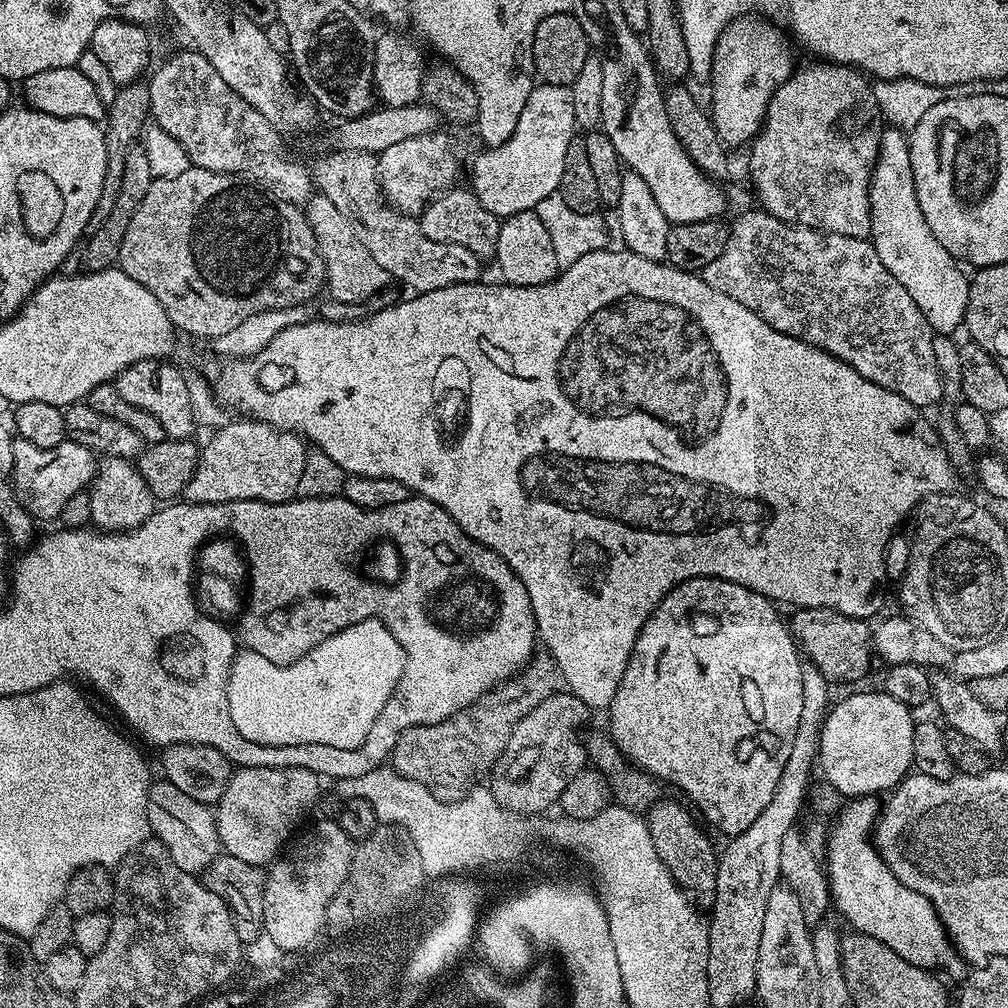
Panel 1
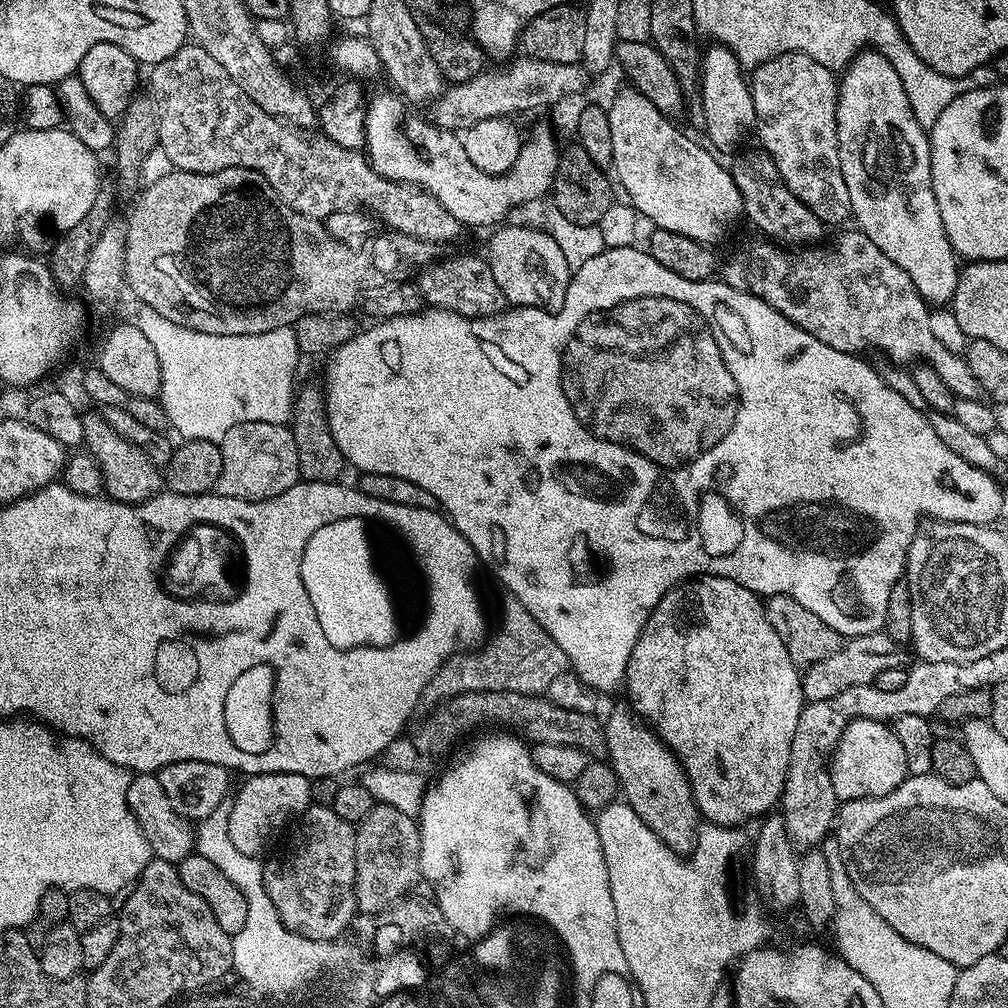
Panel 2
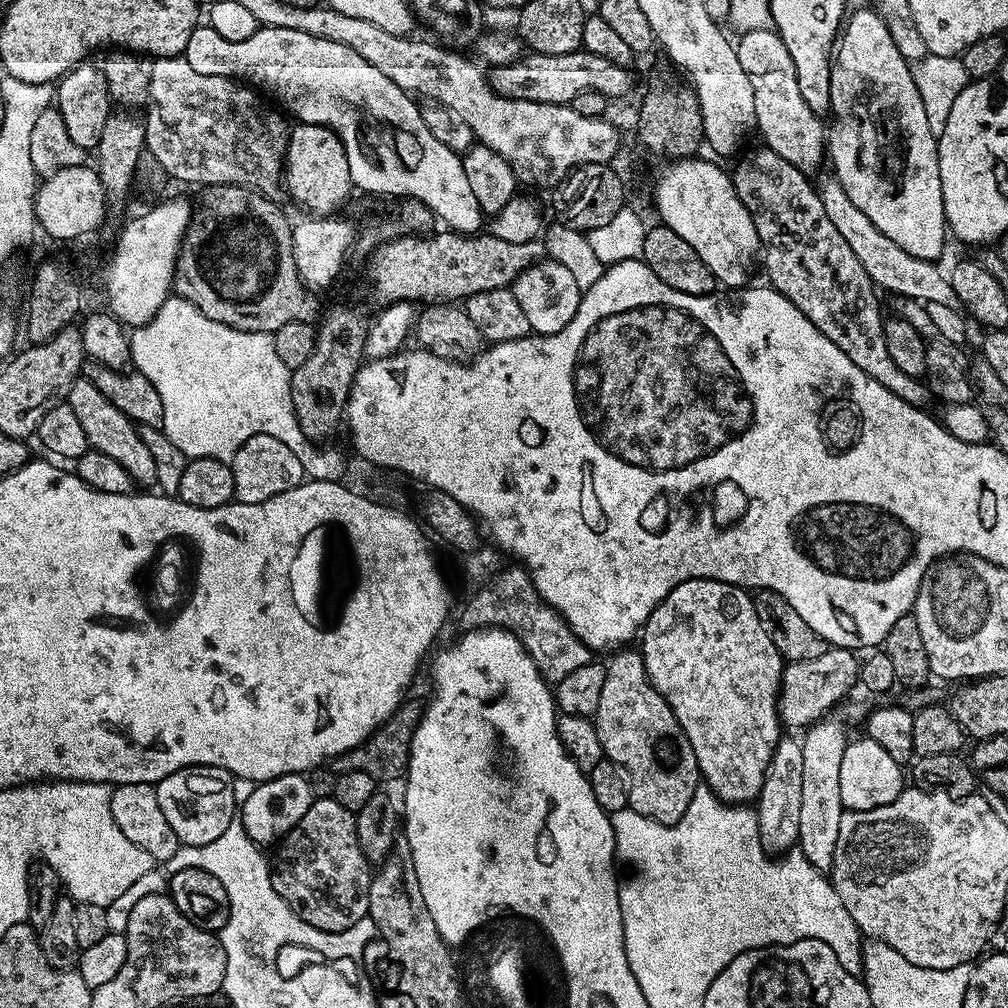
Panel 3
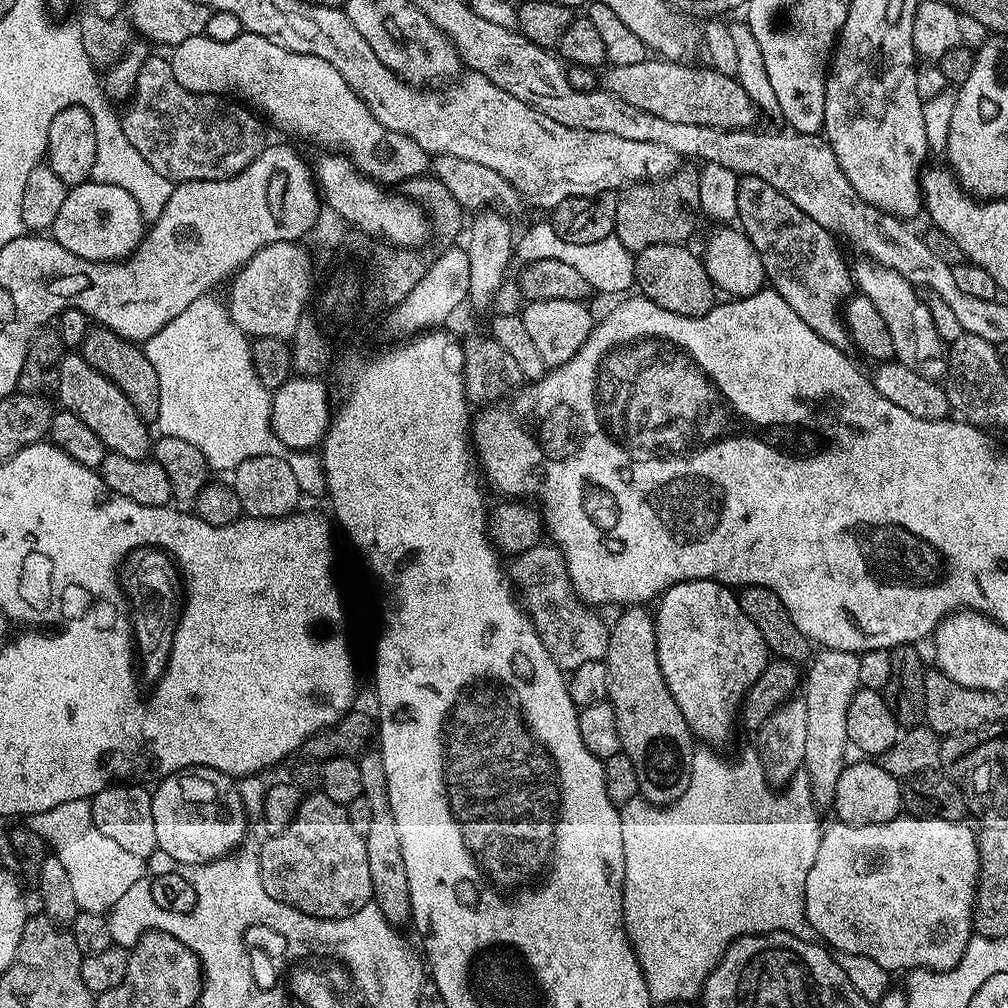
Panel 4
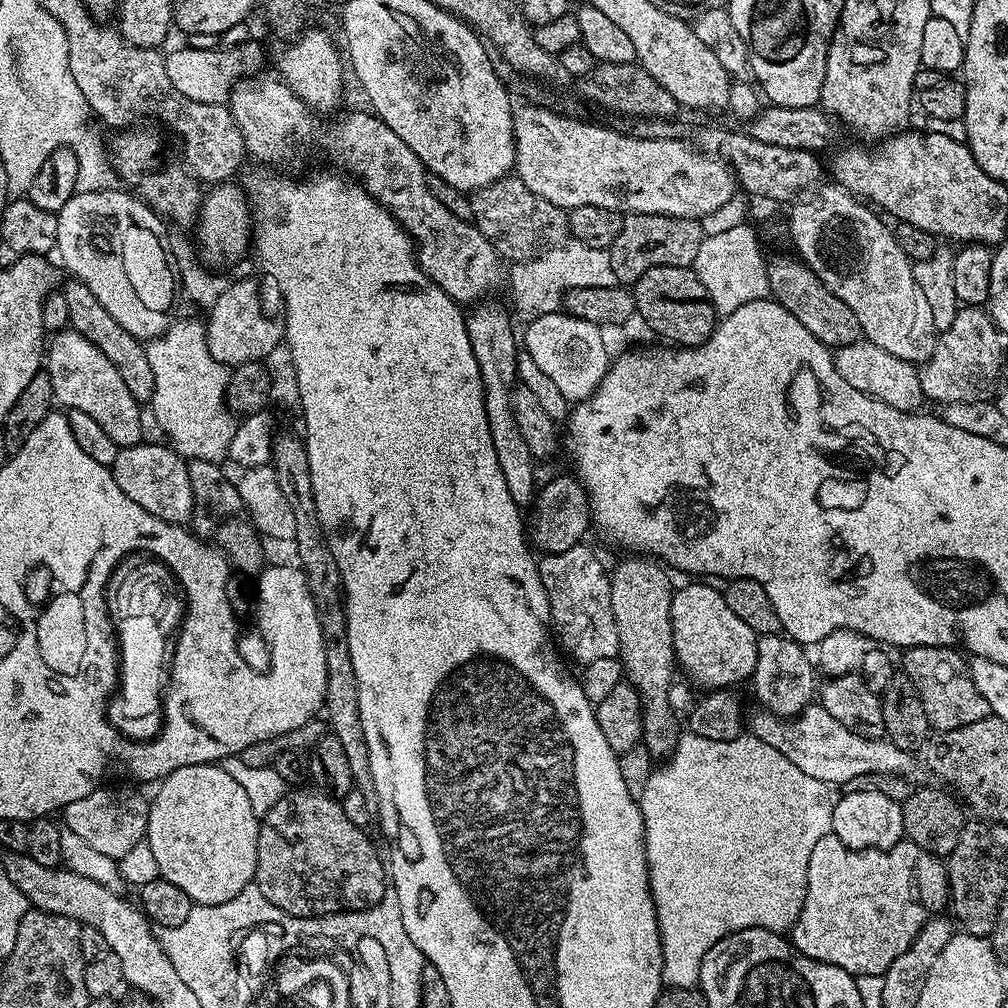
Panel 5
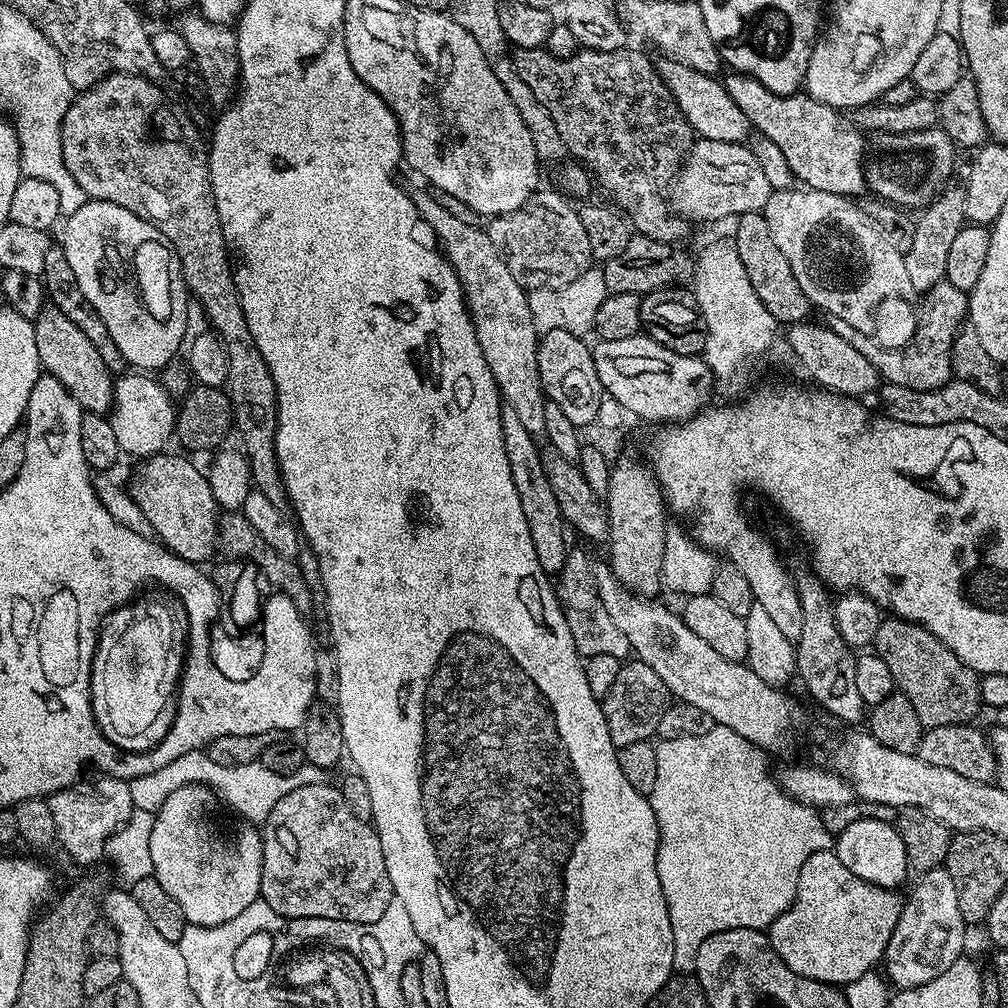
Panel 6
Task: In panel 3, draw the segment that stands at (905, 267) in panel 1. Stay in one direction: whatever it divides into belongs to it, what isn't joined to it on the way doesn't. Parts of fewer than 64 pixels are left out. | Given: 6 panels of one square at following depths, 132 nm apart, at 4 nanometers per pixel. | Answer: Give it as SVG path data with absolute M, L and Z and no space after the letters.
M865 6L861 12L852 15L847 19L843 25L842 31L838 37L838 43L834 48L834 55L831 57L832 73L830 74L830 117L832 116L832 125L829 123L826 128L826 152L830 157L830 164L832 160L832 168L834 171L835 180L840 183L842 190L846 190L846 198L850 198L850 202L854 202L854 206L858 206L858 210L862 210L862 214L866 214L866 218L870 218L870 222L874 222L874 226L878 226L878 230L882 230L882 234L886 234L886 238L890 238L890 242L902 246L902 250L906 250L906 254L914 254L914 258L922 258L923 260L930 260L933 262L939 261L940 255L944 252L944 236L946 237L946 229L948 223L944 217L944 203L942 202L942 178L938 170L938 146L936 145L937 137L930 130L928 121L926 119L926 109L922 107L922 94L918 94L918 86L914 86L914 78L912 77L912 70L908 61L902 58L902 54L898 54L898 46L894 46L894 38L890 38L890 30L886 30L886 22L882 22L882 18L871 7Z

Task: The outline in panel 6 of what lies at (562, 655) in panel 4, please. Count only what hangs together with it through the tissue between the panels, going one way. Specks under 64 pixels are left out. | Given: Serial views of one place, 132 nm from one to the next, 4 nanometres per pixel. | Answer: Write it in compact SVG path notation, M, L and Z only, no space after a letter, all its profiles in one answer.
M572 550L569 551L566 562L558 573L555 590L556 595L560 598L562 610L566 614L566 626L570 626L570 635L574 637L574 646L580 651L581 657L610 654L613 658L623 661L630 652L626 634L622 634L622 630L618 630L618 626L614 626L610 614L606 614L606 606L602 606L602 598L598 598L592 566L593 561L588 560L586 553Z

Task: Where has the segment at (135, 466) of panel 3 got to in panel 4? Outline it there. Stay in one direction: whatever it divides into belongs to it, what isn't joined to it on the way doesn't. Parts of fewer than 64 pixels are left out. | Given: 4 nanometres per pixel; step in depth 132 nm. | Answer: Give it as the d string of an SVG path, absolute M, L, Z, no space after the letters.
M64 354L60 359L59 368L55 371L54 391L60 395L61 409L78 414L98 438L102 438L105 449L108 452L123 454L126 458L138 458L139 460L149 459L154 443L153 433L148 433L149 425L130 406L130 398L110 382L86 358L79 354Z

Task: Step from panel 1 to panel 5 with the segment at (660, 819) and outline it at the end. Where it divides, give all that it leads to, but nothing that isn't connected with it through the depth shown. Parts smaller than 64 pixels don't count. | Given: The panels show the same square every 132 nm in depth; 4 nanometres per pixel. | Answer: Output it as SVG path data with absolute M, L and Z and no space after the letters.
M632 554L610 572L612 585L610 598L614 610L614 622L618 626L618 642L620 643L619 661L624 665L624 676L627 683L633 684L638 690L642 702L642 726L644 735L642 742L656 758L667 758L672 755L676 745L678 727L676 716L672 713L672 700L668 695L672 692L672 668L674 669L675 652L672 649L672 619L670 606L674 583L668 575L669 569L663 563L649 558L644 554Z

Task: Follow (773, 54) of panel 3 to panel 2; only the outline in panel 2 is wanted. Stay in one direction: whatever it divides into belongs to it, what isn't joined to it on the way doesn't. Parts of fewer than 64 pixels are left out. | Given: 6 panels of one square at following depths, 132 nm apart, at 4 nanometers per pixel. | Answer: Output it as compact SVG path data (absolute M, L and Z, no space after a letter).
M787 52L781 56L776 56L772 60L767 60L764 64L757 64L750 76L750 87L752 97L754 98L754 114L756 115L755 135L760 135L759 142L763 150L768 152L770 158L774 160L778 172L781 174L782 182L789 187L790 193L795 198L800 199L810 211L820 219L824 226L830 224L840 224L845 219L851 217L852 207L850 206L850 190L846 190L846 178L842 178L842 166L838 162L838 134L836 133L836 99L840 93L838 87L838 76L833 69L822 66L822 62L814 62L814 58L810 58L806 54L798 54L797 52Z

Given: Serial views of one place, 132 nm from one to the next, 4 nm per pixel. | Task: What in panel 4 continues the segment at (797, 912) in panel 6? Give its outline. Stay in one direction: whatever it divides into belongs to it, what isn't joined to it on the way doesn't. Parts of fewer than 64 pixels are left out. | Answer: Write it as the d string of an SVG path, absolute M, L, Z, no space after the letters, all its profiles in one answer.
M901 814L878 824L832 822L823 829L814 866L806 876L804 918L829 949L844 956L865 956L889 974L913 968L944 972L960 961L974 935L972 907L979 880L978 832L964 820Z

